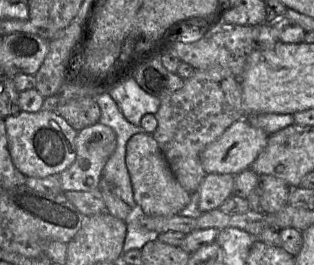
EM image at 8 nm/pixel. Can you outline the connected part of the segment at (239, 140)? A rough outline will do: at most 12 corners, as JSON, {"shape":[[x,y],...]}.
{"shape":[[243,117],[201,152],[206,174],[237,175],[266,148]]}

